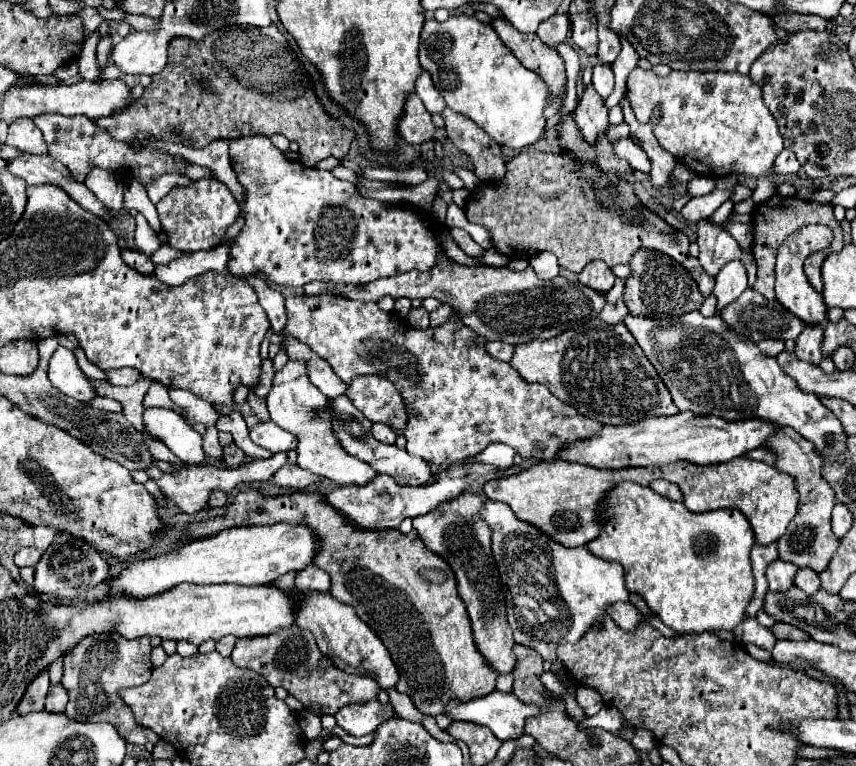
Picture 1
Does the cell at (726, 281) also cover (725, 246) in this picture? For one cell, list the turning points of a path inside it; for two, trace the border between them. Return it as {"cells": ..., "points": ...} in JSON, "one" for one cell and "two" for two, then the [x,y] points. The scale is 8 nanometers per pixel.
{"cells":"two","points":[[715,278],[726,263],[738,260],[747,269],[749,287]]}

